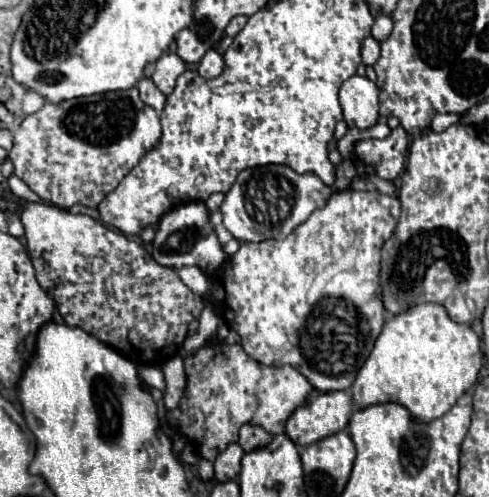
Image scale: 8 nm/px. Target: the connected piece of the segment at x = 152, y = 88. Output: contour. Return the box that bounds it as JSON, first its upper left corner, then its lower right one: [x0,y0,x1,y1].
[137,78,165,114]

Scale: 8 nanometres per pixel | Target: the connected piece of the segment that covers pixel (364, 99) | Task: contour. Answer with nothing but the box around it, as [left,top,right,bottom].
[339,76,379,130]

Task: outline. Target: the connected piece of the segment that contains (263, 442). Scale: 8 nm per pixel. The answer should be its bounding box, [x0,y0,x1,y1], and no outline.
[239,424,273,452]

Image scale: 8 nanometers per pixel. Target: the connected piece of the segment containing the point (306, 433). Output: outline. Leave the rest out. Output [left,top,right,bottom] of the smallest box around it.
[285,392,353,446]

